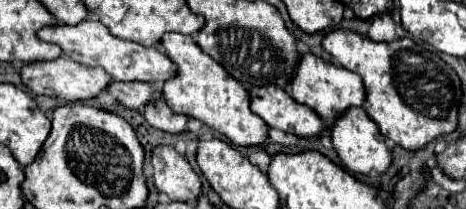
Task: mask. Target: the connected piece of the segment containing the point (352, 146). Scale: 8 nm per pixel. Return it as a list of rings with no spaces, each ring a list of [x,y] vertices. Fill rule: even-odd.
[[[349,108],[347,112],[343,112],[331,126],[331,142],[333,148],[337,150],[341,162],[357,174],[369,174],[371,170],[375,172],[385,172],[391,164],[391,152],[385,144],[385,138],[381,136],[377,124],[367,116],[367,112],[363,108]]]

